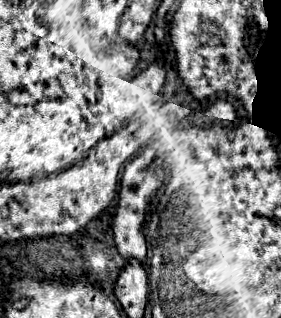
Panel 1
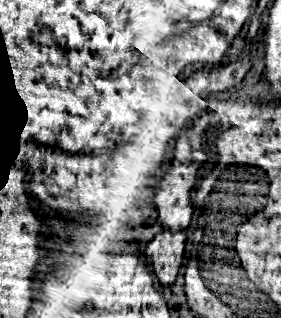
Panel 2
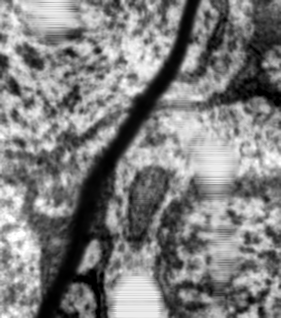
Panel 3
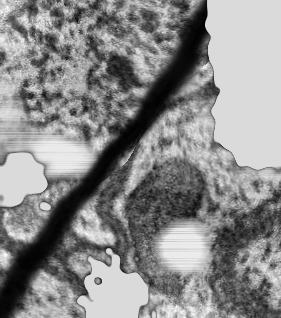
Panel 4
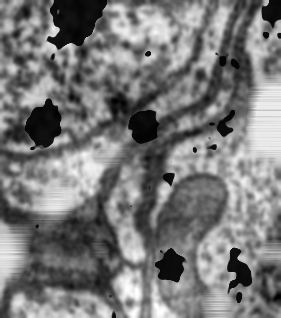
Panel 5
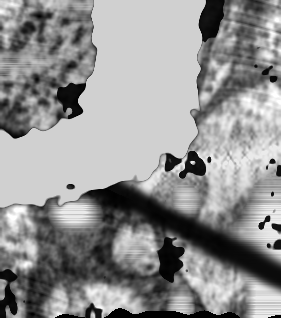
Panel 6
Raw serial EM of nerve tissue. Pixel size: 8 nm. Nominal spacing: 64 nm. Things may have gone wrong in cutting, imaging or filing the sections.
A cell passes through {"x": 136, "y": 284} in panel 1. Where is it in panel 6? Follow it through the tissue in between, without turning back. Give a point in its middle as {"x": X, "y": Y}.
{"x": 136, "y": 245}

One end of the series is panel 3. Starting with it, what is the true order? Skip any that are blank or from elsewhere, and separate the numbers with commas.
3, 6, 4, 5, 2, 1

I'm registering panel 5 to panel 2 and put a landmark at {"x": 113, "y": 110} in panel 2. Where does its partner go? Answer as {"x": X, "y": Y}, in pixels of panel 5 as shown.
{"x": 69, "y": 111}

